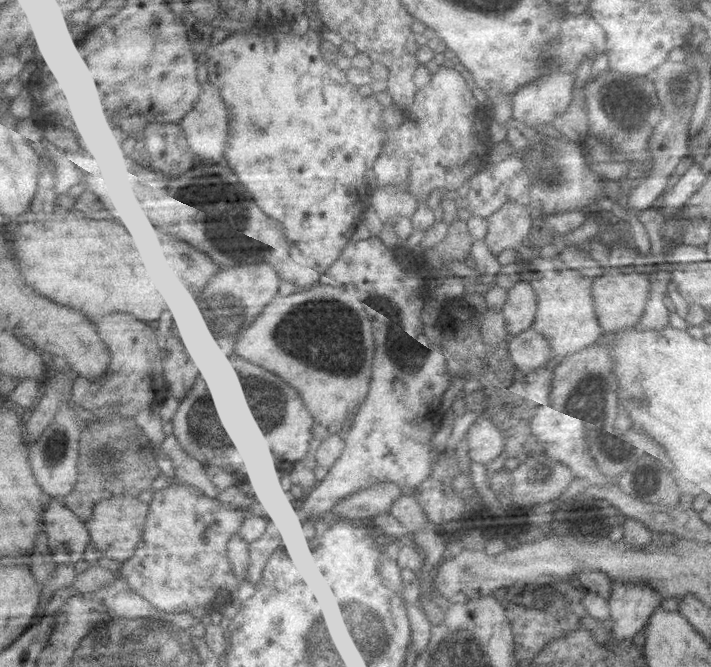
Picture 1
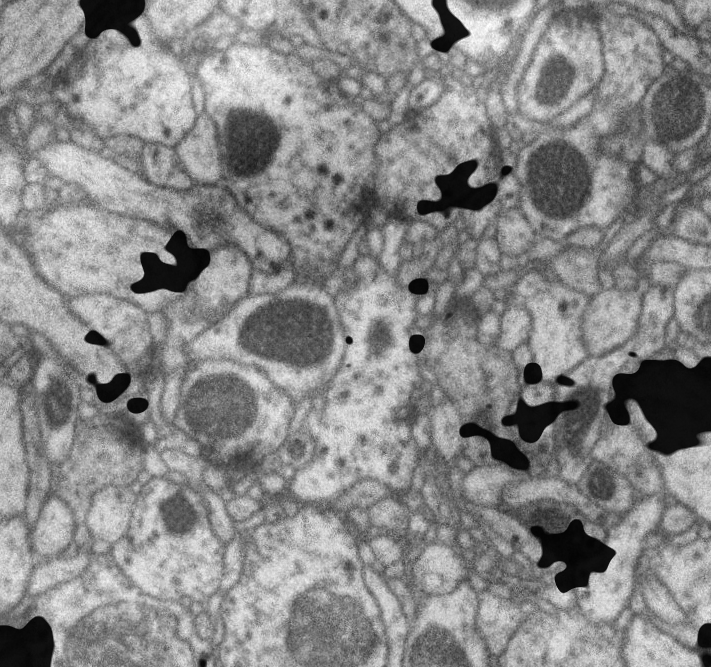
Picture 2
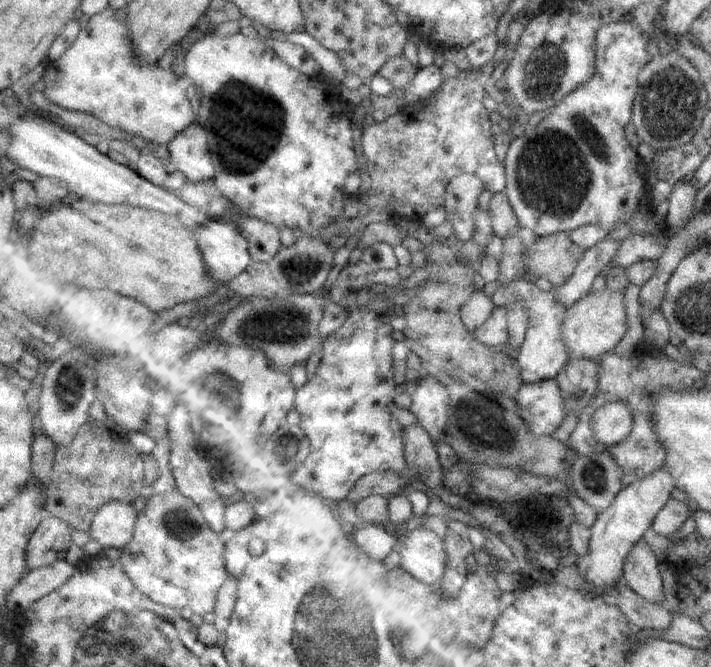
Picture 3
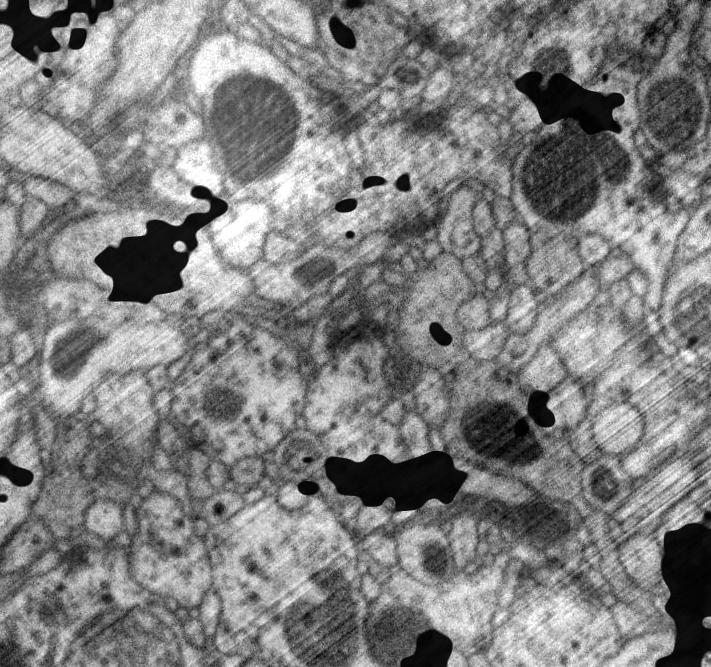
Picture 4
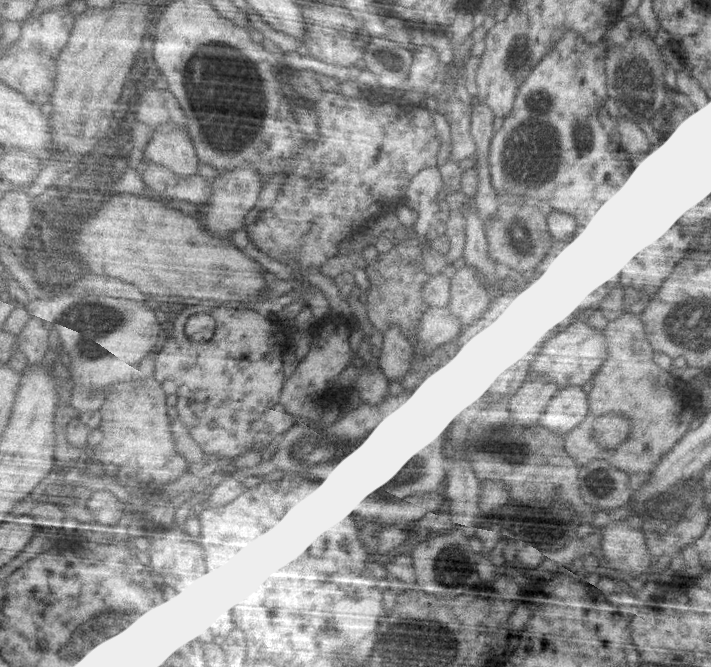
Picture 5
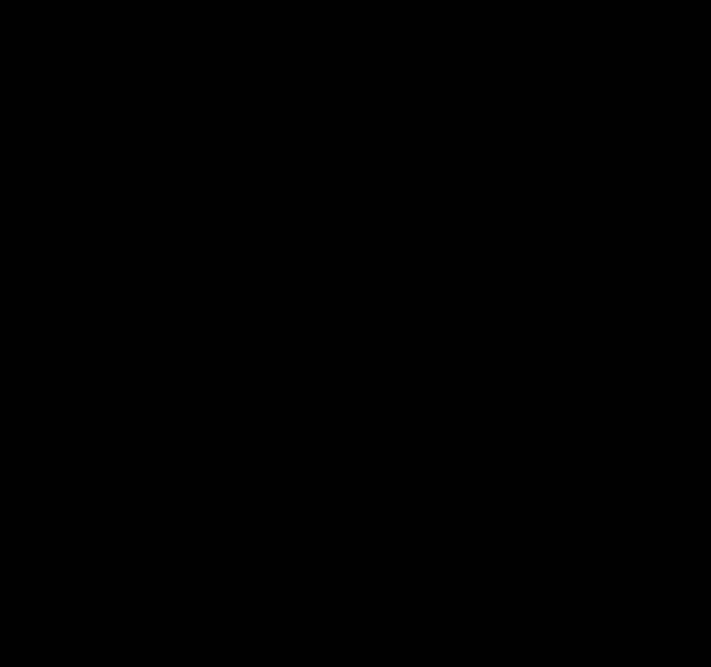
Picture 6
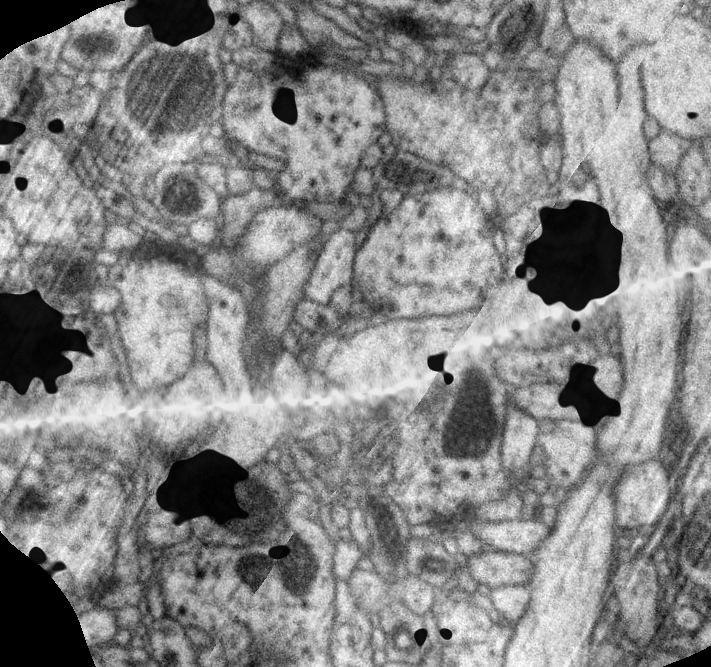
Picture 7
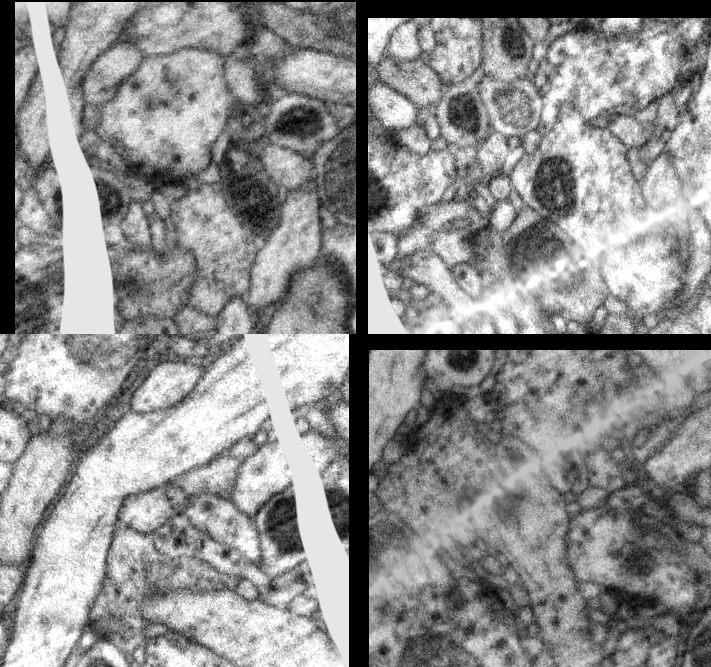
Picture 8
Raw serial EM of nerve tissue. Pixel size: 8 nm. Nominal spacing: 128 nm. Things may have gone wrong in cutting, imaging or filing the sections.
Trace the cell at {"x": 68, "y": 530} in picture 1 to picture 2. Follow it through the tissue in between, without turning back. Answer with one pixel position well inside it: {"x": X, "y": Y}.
{"x": 57, "y": 529}

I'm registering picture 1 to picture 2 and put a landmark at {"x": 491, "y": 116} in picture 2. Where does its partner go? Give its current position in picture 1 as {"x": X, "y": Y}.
{"x": 481, "y": 105}

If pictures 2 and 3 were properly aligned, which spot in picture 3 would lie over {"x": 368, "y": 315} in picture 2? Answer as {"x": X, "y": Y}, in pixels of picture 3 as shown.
{"x": 361, "y": 309}

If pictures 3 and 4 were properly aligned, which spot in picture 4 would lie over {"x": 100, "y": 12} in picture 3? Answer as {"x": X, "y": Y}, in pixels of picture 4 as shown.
{"x": 107, "y": 18}

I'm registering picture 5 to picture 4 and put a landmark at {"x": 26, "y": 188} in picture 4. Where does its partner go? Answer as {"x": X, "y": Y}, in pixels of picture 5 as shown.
{"x": 5, "y": 172}

